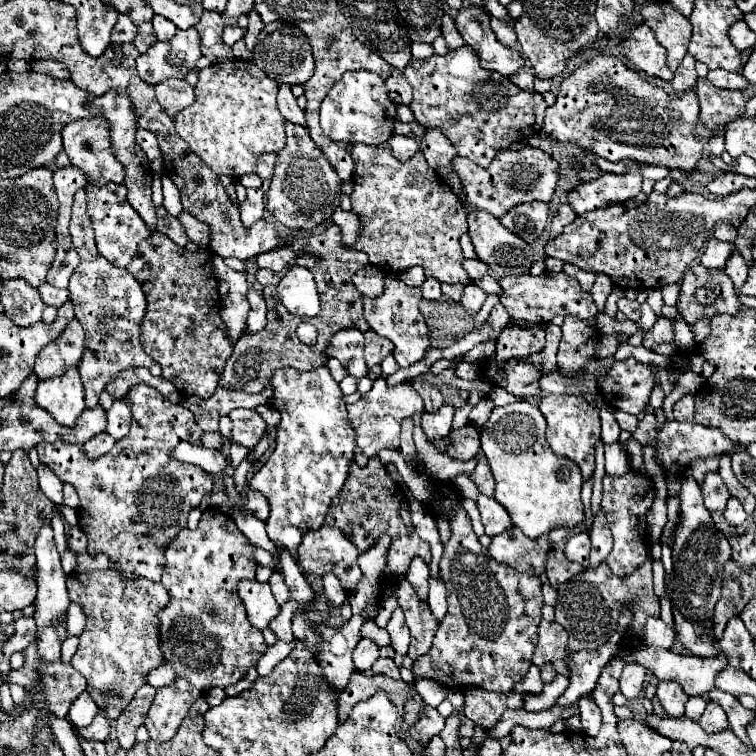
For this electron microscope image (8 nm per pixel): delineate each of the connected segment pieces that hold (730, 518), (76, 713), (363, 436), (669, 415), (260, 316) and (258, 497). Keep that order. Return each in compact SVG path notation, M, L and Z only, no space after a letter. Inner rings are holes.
M731 498L731 500L727 502L727 510L723 512L723 516L725 516L725 520L727 520L729 524L739 526L739 524L743 524L743 522L745 522L747 512L745 512L745 510L743 510L743 506L737 502L737 498Z
M83 692L75 698L75 702L71 704L69 708L69 714L67 718L71 720L71 724L75 728L83 728L83 726L89 726L93 722L93 716L99 712L99 708L95 706L95 700L91 698L91 694Z
M377 378L373 388L359 402L347 406L347 412L349 412L351 424L357 430L355 460L363 468L363 466L367 466L369 458L379 454L379 450L383 450L383 448L397 450L399 448L401 420L411 418L415 412L423 412L423 400L409 382L403 382L397 386L387 386L387 382L383 378Z
M685 372L685 374L681 374L679 376L679 380L675 382L675 388L673 388L673 392L665 398L665 402L663 402L663 410L665 410L665 418L667 420L673 420L673 404L681 398L681 394L695 394L697 392L697 388L699 388L699 374L695 374L695 372Z
M249 288L247 292L247 300L251 304L251 310L249 310L249 316L245 320L245 332L249 334L255 334L259 330L265 328L267 320L265 320L265 312L267 312L267 306L265 306L265 300L259 292L255 292L253 288Z
M249 490L247 492L247 508L259 518L259 520L267 520L269 518L269 502L267 498L259 492L259 490Z

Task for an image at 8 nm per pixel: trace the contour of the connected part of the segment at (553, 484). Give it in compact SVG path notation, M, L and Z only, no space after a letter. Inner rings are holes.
M529 400L495 408L481 430L481 450L497 480L495 500L509 510L513 524L529 538L549 532L553 524L577 526L583 522L581 470L571 458L557 456L549 450L543 440L543 430L545 418Z

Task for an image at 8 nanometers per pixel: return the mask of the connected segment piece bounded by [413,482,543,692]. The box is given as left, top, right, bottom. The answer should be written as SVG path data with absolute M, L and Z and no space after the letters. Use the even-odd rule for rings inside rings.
M449 482L445 484L435 484L431 492L431 502L427 508L433 512L435 518L445 518L451 524L451 536L445 544L445 552L441 558L441 580L447 588L447 602L449 602L449 612L443 618L439 630L435 632L435 642L431 650L417 658L413 664L413 674L415 678L431 678L441 682L447 688L463 688L467 684L479 686L483 690L493 690L493 692L509 692L513 690L513 684L523 678L529 672L531 666L531 656L537 644L537 626L541 622L541 606L543 606L543 596L541 596L541 580L533 574L519 574L515 568L497 562L479 542L475 536L469 516L463 512L461 498L455 488L451 488ZM471 554L475 556L485 556L485 560L471 560Z

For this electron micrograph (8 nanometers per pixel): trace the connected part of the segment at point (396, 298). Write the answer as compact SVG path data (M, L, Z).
M385 276L385 286L383 294L369 298L363 296L363 312L365 320L370 328L380 336L389 338L395 344L395 360L399 366L411 366L419 360L425 358L427 348L431 346L429 340L429 328L425 324L425 316L419 312L419 300L421 300L421 290L407 286L403 280Z

